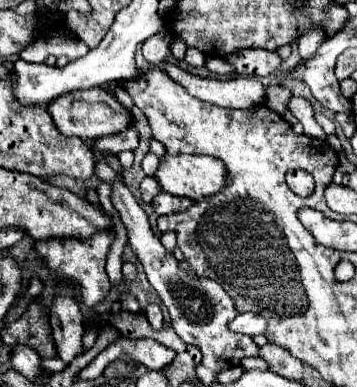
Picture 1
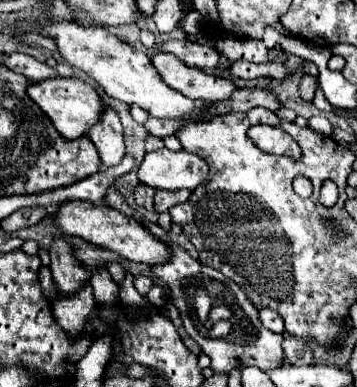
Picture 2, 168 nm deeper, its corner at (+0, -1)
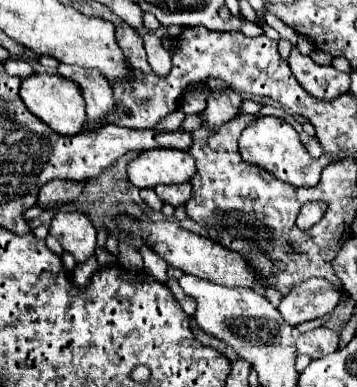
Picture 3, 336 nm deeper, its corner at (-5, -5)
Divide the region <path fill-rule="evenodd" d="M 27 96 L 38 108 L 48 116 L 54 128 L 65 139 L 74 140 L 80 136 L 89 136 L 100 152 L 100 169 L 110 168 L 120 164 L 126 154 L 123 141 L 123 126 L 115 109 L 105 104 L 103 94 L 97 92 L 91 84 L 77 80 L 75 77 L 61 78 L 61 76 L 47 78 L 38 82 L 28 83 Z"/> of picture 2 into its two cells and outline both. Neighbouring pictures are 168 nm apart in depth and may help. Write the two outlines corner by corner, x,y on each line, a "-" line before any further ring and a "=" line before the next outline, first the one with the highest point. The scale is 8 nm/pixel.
61,76
47,78
38,82
28,83
27,96
38,108
48,116
54,128
65,139
74,140
86,136
91,126
99,121
102,107
105,105
101,92
97,92
91,84
77,80
75,77
61,78
=
105,104
100,119
87,131
87,136
100,152
100,169
120,164
126,154
123,126
115,109

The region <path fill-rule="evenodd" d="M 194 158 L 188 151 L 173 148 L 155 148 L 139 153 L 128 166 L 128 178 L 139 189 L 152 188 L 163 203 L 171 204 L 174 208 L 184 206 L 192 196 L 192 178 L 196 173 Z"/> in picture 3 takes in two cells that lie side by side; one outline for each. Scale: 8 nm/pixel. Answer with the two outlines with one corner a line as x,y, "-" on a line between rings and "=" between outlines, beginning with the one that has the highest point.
155,148
139,153
128,166
128,178
139,189
158,185
191,183
196,173
194,158
188,151
=
191,183
173,184
173,185
158,185
154,188
158,198
163,203
171,204
174,208
184,206
186,201
192,196
193,187

